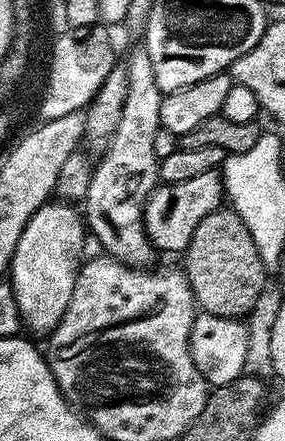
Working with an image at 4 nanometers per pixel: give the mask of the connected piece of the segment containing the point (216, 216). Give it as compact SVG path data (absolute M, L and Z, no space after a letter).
M232 207L217 208L211 214L207 214L207 218L199 222L199 226L195 226L195 234L191 234L191 242L185 247L183 259L183 271L189 279L189 285L193 287L193 298L200 311L210 312L219 318L245 318L245 315L260 302L261 295L265 292L265 263L259 258L259 250L255 250L251 230L243 226L239 214L234 212Z

